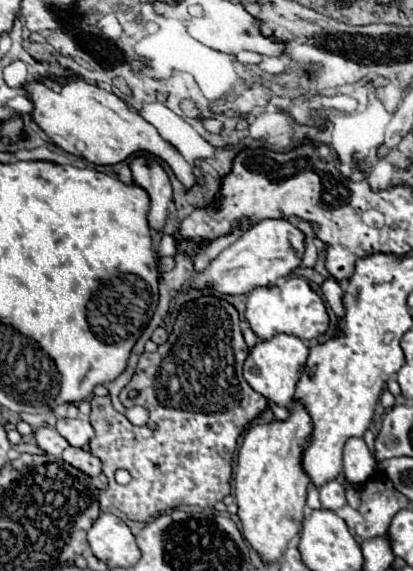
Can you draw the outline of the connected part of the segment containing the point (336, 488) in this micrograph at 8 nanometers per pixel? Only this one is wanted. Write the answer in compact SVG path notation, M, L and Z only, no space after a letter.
M337 479L327 481L325 485L321 485L319 487L319 497L321 497L321 507L323 509L337 511L339 507L345 505L345 489Z

